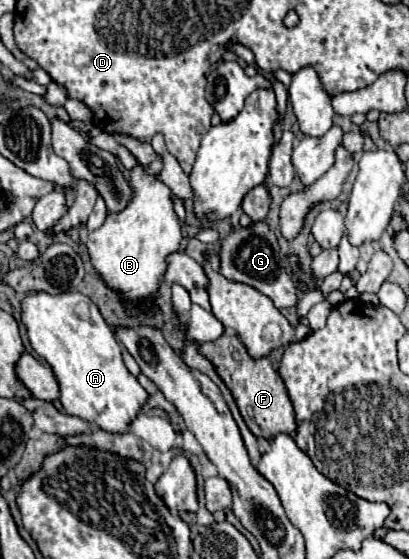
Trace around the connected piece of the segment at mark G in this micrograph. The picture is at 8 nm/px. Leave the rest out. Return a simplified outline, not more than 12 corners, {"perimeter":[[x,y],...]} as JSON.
{"perimeter":[[265,223],[221,241],[221,273],[255,287],[277,309],[297,287]]}

